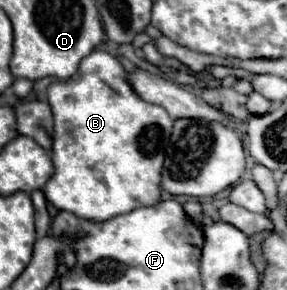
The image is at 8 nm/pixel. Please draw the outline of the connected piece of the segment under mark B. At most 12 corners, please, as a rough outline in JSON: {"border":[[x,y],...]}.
{"border":[[119,59],[51,83],[55,209],[159,203],[173,119]]}

